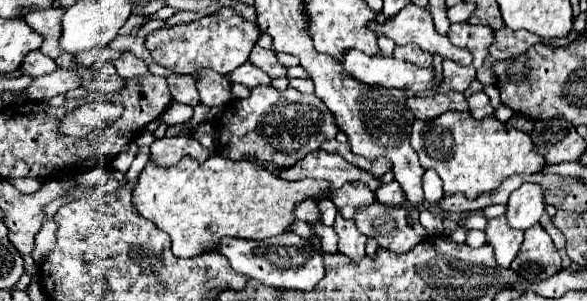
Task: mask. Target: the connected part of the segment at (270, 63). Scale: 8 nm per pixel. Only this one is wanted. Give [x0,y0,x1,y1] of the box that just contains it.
[250,47,288,79]

